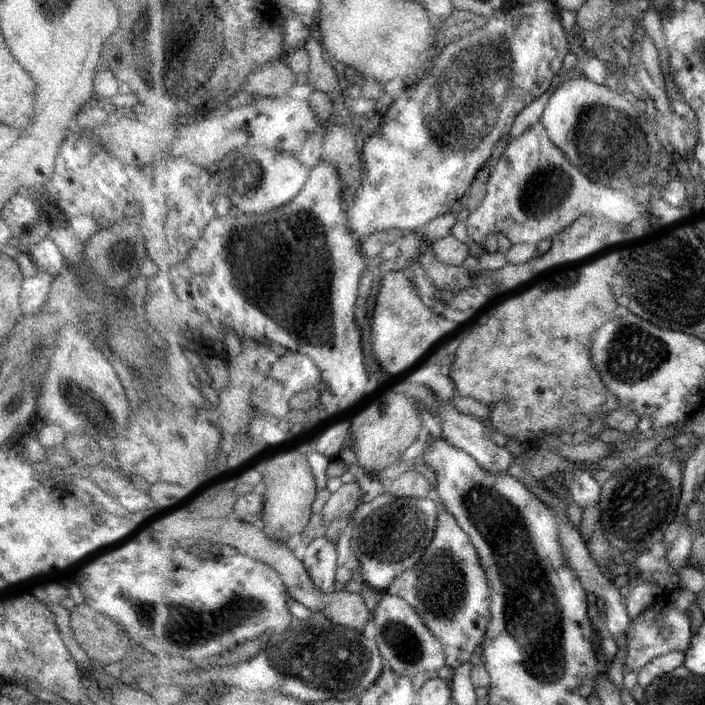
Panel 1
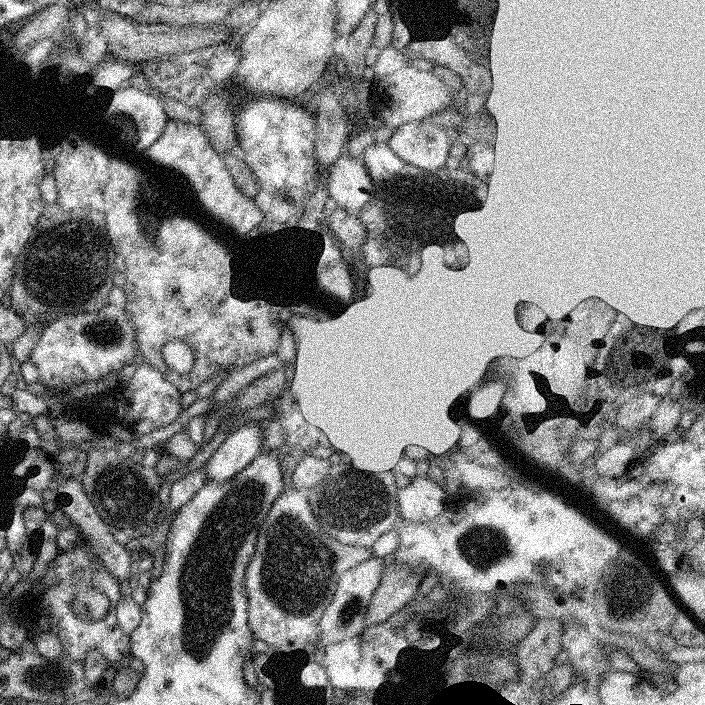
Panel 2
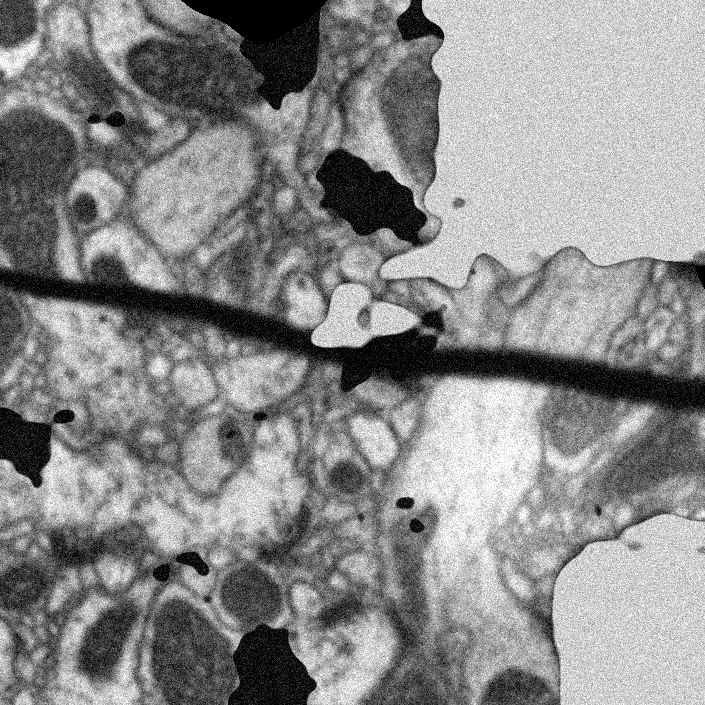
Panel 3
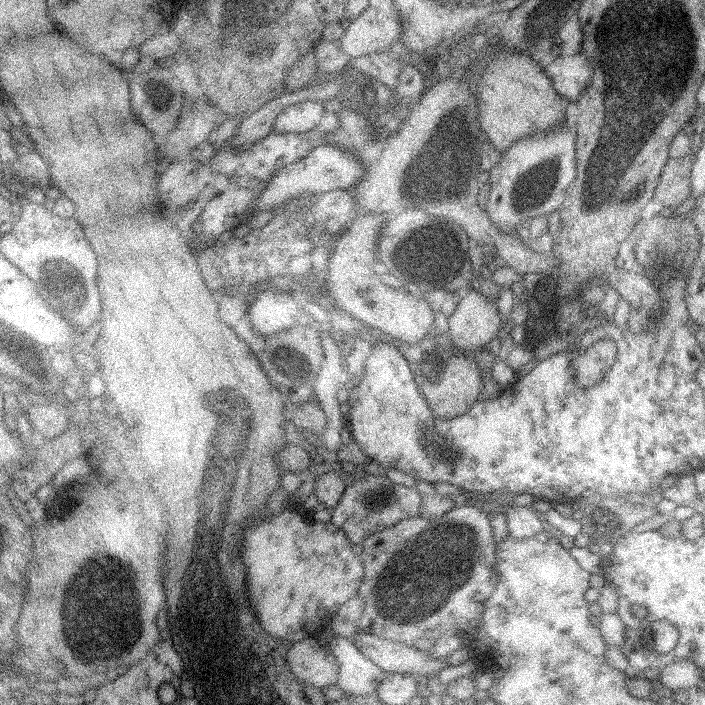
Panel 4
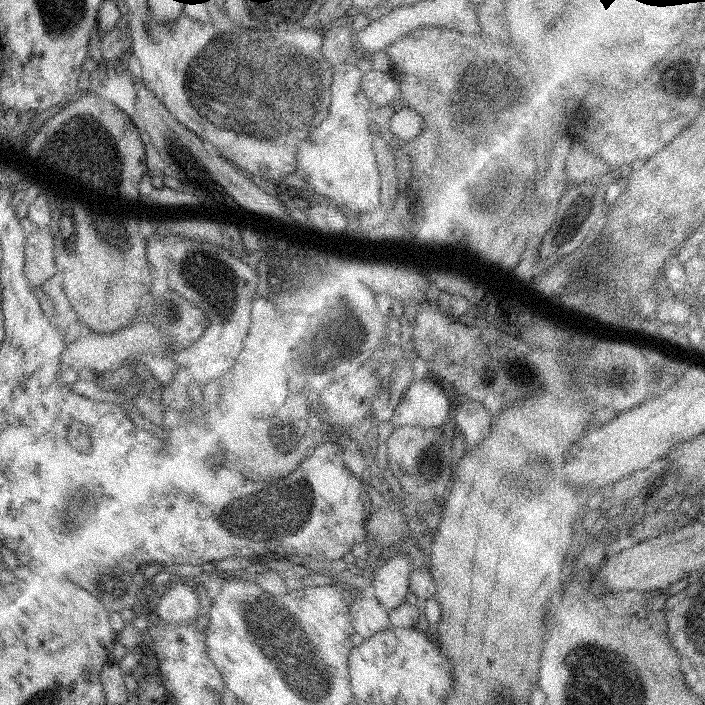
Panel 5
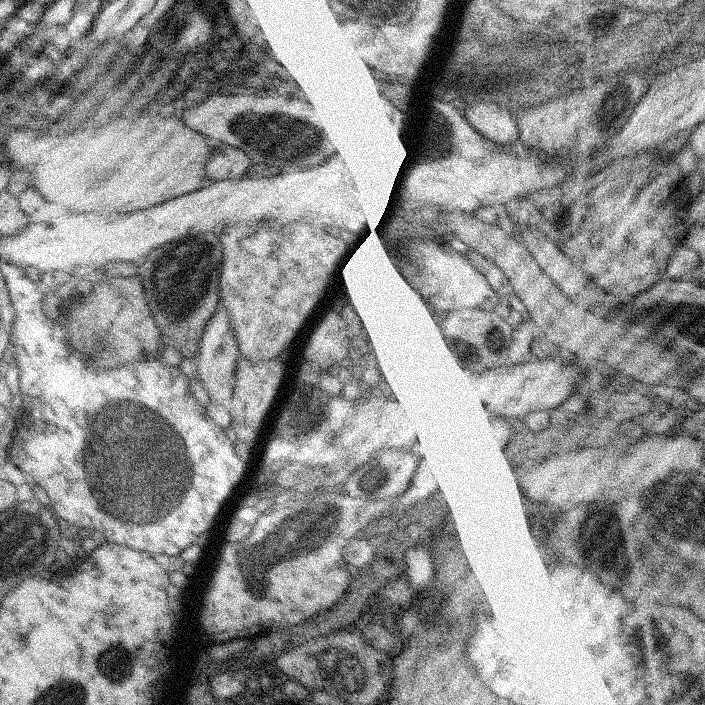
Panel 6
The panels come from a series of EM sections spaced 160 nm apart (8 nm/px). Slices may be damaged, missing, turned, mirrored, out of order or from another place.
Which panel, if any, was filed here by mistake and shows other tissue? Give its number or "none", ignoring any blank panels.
none

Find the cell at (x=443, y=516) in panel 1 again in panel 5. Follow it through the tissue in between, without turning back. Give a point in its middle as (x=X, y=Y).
(x=283, y=655)

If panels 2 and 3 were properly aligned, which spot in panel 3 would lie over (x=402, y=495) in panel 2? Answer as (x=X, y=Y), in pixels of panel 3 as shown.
(x=297, y=596)

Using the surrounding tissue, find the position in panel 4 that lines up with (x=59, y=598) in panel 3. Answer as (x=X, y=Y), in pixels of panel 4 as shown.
(x=573, y=521)

